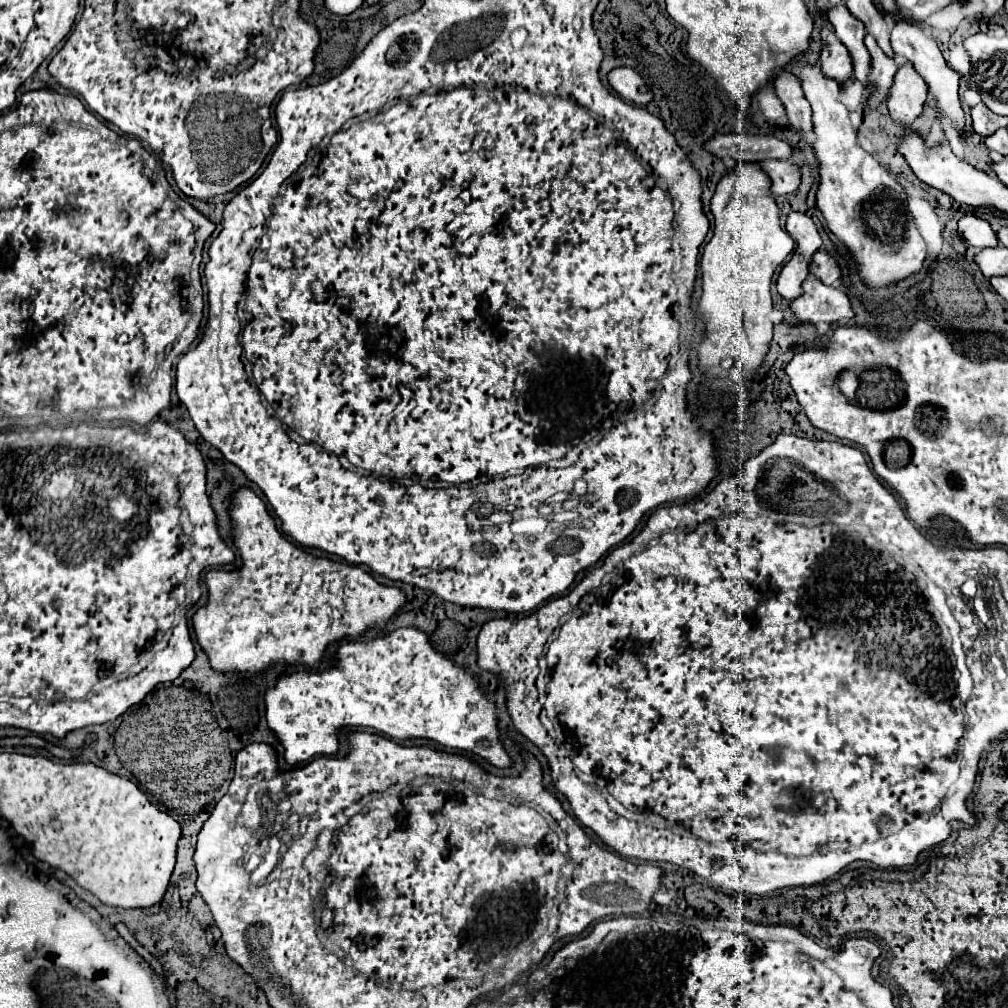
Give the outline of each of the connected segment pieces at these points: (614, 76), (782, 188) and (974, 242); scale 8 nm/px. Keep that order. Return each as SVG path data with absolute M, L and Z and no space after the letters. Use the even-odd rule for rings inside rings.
M619 66L613 68L607 74L607 82L611 84L611 88L625 100L631 100L637 106L645 106L647 102L651 102L653 94L645 88L645 82L641 80L641 76L627 66Z
M763 160L763 162L757 162L757 166L761 166L761 170L769 176L773 196L781 196L797 190L801 172L789 160Z
M965 214L959 218L959 236L973 248L993 248L997 246L997 236L991 230L989 222L977 218L973 214Z

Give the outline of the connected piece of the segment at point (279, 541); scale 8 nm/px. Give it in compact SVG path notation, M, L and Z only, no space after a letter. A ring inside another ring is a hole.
M241 486L231 494L229 516L231 538L241 554L241 568L231 572L211 570L211 576L207 576L205 582L209 590L207 604L201 606L191 618L197 642L209 656L215 672L259 674L279 662L285 662L287 666L317 668L331 644L343 638L360 637L367 630L383 630L395 612L407 604L407 594L403 590L375 582L363 568L331 558L315 558L297 544L289 542L279 534L267 506L249 486Z

